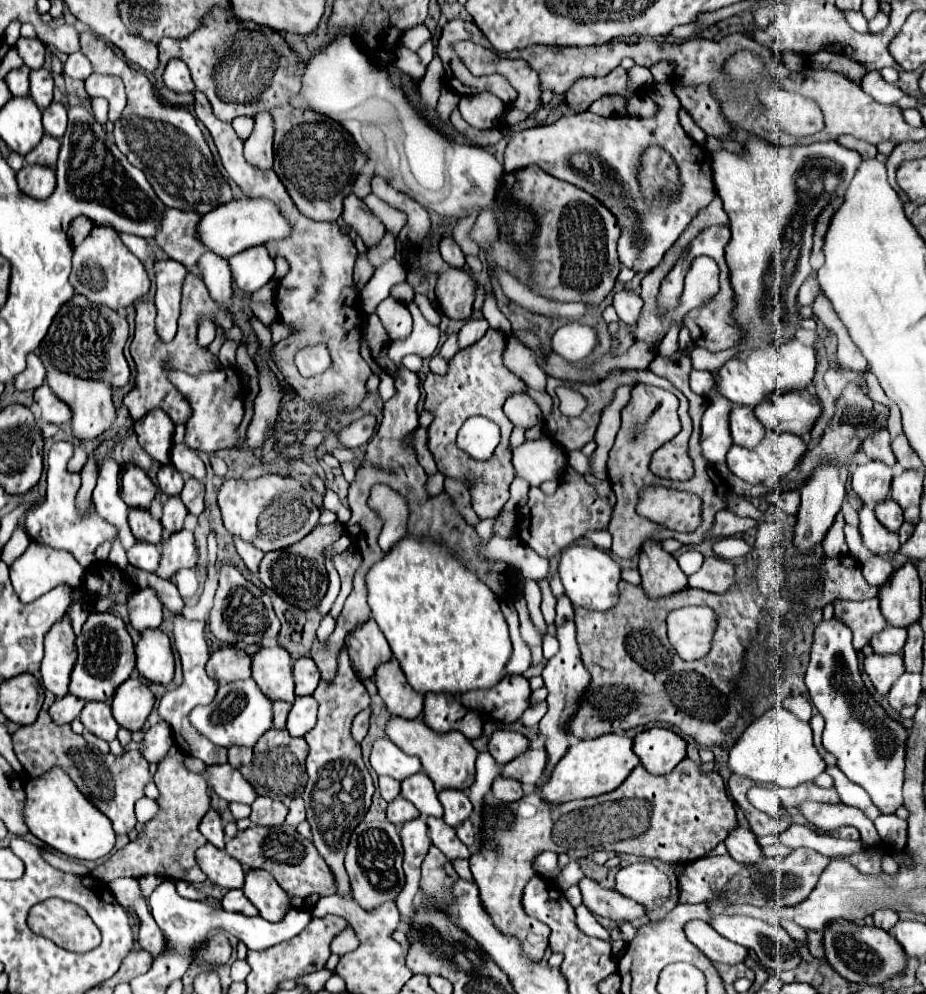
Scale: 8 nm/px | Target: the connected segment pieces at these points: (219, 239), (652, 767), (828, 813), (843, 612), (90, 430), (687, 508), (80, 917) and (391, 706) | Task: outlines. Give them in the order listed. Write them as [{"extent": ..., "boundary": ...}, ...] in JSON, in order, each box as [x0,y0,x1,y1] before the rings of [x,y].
[{"extent":[198,197,290,261],"boundary":[[[248,197],[234,199],[230,203],[218,205],[216,209],[200,215],[200,221],[198,221],[200,243],[208,251],[216,253],[218,257],[226,257],[226,261],[232,255],[248,247],[264,245],[266,241],[272,241],[272,239],[284,239],[288,233],[290,233],[288,221],[284,221],[284,217],[276,209],[276,205],[272,205],[272,201],[262,199],[262,197],[260,199],[248,199]]]},{"extent":[634,729,686,775],"boundary":[[[648,729],[634,737],[634,753],[652,775],[666,775],[686,757],[686,741],[670,729]]]},{"extent":[800,801,880,847],"boundary":[[[806,801],[800,805],[800,811],[820,831],[832,831],[844,825],[852,825],[860,831],[862,843],[866,847],[880,843],[880,835],[876,833],[874,823],[860,809],[854,809],[848,805],[828,805],[828,803]]]},{"extent":[834,599,888,651],"boundary":[[[838,599],[834,603],[834,615],[842,619],[854,633],[854,647],[860,651],[862,647],[870,645],[872,635],[880,633],[888,623],[880,613],[878,599],[866,601],[844,601]]]},{"extent":[46,369,116,441],"boundary":[[[50,369],[46,375],[46,381],[50,383],[50,389],[54,391],[60,401],[64,401],[72,409],[72,435],[80,441],[98,439],[104,435],[116,421],[116,407],[112,403],[112,389],[104,381],[92,381],[92,379],[80,379],[70,373],[60,373],[58,369]]]},{"extent":[636,487,702,531],"boundary":[[[648,487],[640,493],[636,511],[654,523],[674,531],[694,531],[700,525],[702,501],[684,491],[666,487]]]},{"extent":[28,899,102,953],"boundary":[[[46,899],[46,901],[38,903],[38,905],[34,905],[30,909],[30,915],[28,915],[28,927],[36,935],[46,937],[52,943],[60,945],[62,949],[76,951],[76,953],[84,953],[88,949],[96,948],[102,939],[100,930],[94,926],[92,919],[86,915],[86,911],[80,909],[78,905],[62,901],[62,899]]]},{"extent":[374,659,424,719],"boundary":[[[396,659],[380,665],[374,675],[374,683],[378,687],[380,697],[386,703],[390,715],[398,715],[404,719],[416,719],[422,713],[424,697],[416,693],[406,681],[404,673],[400,673],[400,665]]]}]

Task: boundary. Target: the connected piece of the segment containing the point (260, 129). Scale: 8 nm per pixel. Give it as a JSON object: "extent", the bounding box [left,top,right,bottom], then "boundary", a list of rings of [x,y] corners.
{"extent":[244,113,274,169],"boundary":[[[258,113],[254,121],[256,121],[254,131],[244,143],[244,157],[256,169],[272,169],[272,161],[274,161],[272,119],[268,113]]]}

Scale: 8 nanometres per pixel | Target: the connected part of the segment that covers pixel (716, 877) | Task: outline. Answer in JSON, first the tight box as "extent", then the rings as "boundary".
{"extent":[678,847,830,911],"boundary":[[[798,847],[786,857],[764,857],[758,865],[740,865],[730,855],[702,857],[684,865],[680,875],[678,903],[704,903],[716,897],[716,893],[728,893],[728,901],[732,901],[732,905],[746,903],[778,911],[804,901],[816,887],[816,881],[828,863],[830,857],[824,857],[818,851],[806,847]]]}

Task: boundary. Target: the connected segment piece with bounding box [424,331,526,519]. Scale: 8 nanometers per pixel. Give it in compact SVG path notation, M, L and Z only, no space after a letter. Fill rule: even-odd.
M488 331L478 343L474 343L466 349L460 349L448 361L446 375L428 373L428 377L424 381L424 389L426 389L424 407L426 407L426 411L430 411L434 415L434 421L428 427L428 449L434 457L440 473L468 483L470 497L472 497L472 509L476 511L476 515L480 519L496 517L500 513L500 509L508 501L508 487L514 479L512 453L508 451L508 439L510 439L514 425L504 415L502 405L510 395L526 393L526 383L504 367L504 363L502 363L504 347L506 347L504 333ZM472 415L482 415L482 417L492 419L502 431L502 439L496 447L496 453L488 461L474 461L470 455L462 453L456 447L456 433L462 427L462 423Z

